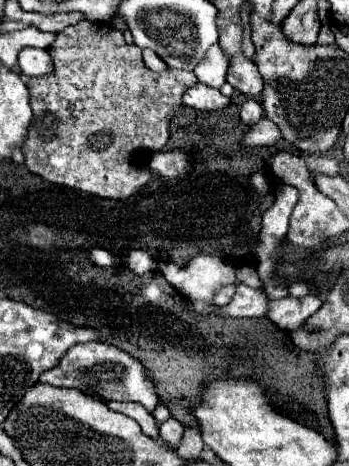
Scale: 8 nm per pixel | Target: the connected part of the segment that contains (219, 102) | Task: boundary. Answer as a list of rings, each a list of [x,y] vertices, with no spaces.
[[[195,83],[183,93],[183,103],[197,111],[217,111],[229,105],[229,97],[221,95],[219,89]]]

